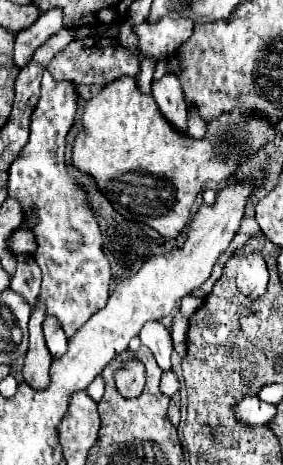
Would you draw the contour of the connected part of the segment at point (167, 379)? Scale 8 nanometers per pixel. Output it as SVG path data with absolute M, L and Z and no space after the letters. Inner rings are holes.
M173 370L163 372L163 376L161 376L161 392L165 396L173 396L173 394L179 392L179 380L177 380L177 376L175 376Z

